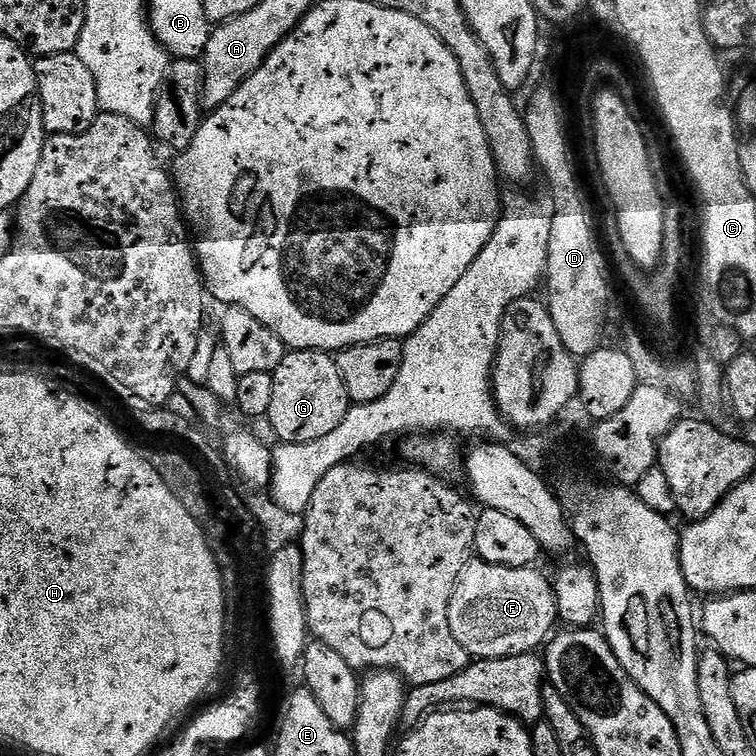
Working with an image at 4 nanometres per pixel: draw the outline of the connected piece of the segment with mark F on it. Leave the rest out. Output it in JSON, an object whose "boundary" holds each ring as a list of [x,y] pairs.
{"boundary":[[[479,558],[471,562],[458,574],[458,582],[454,586],[454,594],[450,598],[448,617],[450,630],[454,638],[465,650],[469,657],[476,660],[493,660],[507,656],[526,655],[535,653],[553,635],[558,624],[556,615],[556,595],[552,589],[552,580],[539,572],[539,567],[511,568],[498,566]]]}

